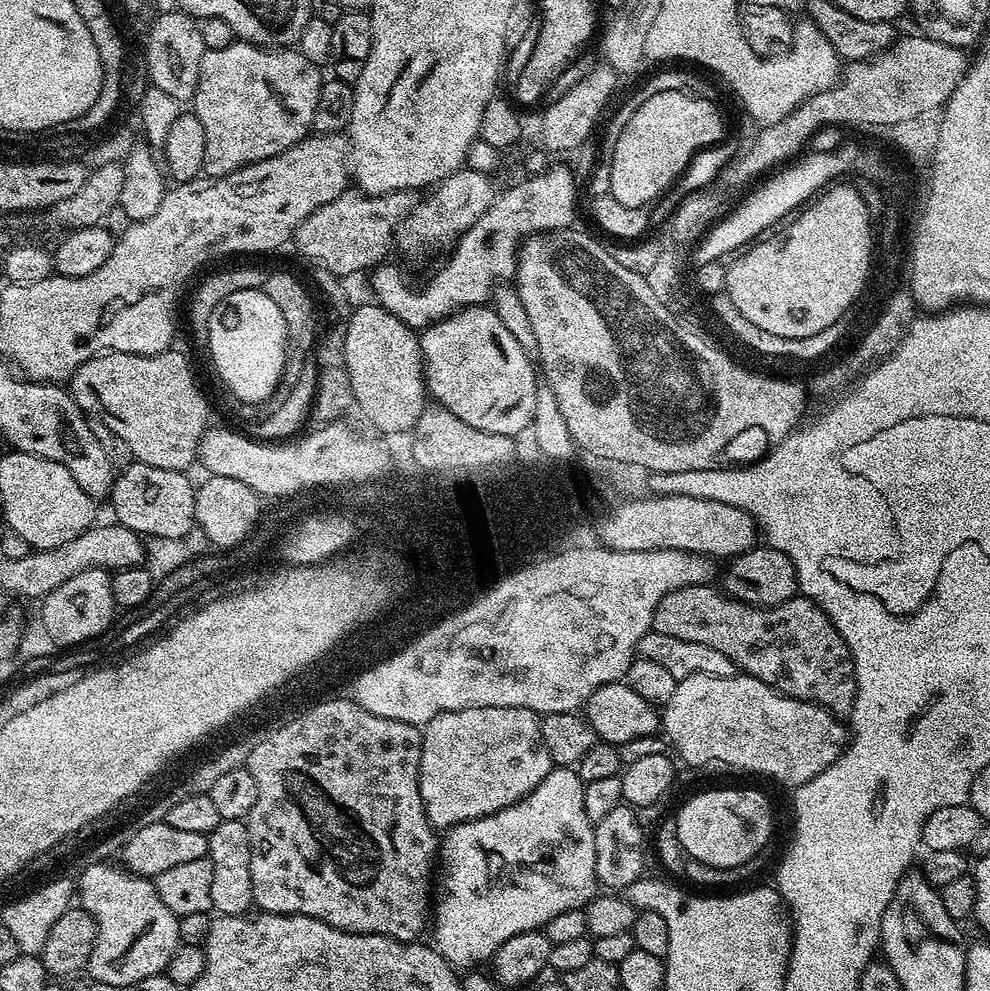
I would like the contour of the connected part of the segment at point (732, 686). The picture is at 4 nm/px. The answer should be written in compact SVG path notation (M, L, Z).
M694 674L678 680L670 702L662 705L663 735L686 763L713 760L744 772L761 772L791 786L810 782L840 757L846 747L846 728L836 720L827 708L784 696L747 674L726 678Z

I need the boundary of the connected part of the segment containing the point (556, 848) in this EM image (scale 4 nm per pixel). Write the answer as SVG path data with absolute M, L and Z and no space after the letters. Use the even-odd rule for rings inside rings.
M572 766L553 767L542 782L530 795L522 797L517 804L506 806L489 816L483 816L477 820L467 820L461 824L454 825L443 833L438 844L438 888L440 893L434 896L434 920L436 916L436 941L434 947L453 968L457 970L468 970L480 963L491 961L492 956L510 938L514 938L523 932L535 932L543 929L550 922L550 918L558 918L558 914L575 912L583 909L589 900L598 895L598 881L596 878L596 851L594 850L594 838L596 829L594 821L586 818L586 802L584 801L584 785L577 769Z

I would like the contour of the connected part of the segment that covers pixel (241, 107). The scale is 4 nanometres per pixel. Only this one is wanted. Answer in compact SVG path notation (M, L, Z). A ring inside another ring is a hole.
M232 42L236 44L228 44L225 48L209 47L202 54L202 66L198 66L198 86L196 87L196 95L192 97L190 104L194 106L194 115L198 118L198 122L202 122L202 131L206 133L206 158L204 159L203 175L208 178L217 176L229 176L234 170L244 168L248 164L254 162L262 162L262 158L270 158L282 154L282 150L286 150L290 146L294 146L305 136L312 132L312 123L314 122L314 110L318 107L318 94L322 83L321 69L314 62L310 62L310 58L306 58L298 50L291 47L273 50L271 48L262 48L259 44L249 44L247 42Z

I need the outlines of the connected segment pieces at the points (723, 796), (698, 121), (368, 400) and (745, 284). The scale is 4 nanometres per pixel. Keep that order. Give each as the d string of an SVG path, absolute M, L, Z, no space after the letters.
M712 788L692 796L674 816L680 847L698 862L715 868L750 864L772 836L772 808L756 788Z
M666 90L642 102L616 135L608 191L622 206L648 206L680 175L699 148L708 148L724 136L724 120L717 105L688 92Z
M369 302L359 308L353 307L346 320L346 370L350 374L350 386L355 407L380 432L411 433L426 406L426 381L424 360L420 356L419 335L406 322L390 314L380 304Z
M830 190L830 195L822 197L820 204L812 202L812 212L800 216L800 220L789 219L779 230L745 247L733 259L737 260L727 265L725 289L728 297L742 310L743 317L760 324L758 330L765 337L808 336L808 332L824 328L824 324L856 296L856 288L860 288L860 280L864 280L864 264L868 264L869 252L868 220L864 220L859 198L852 196L850 190Z

